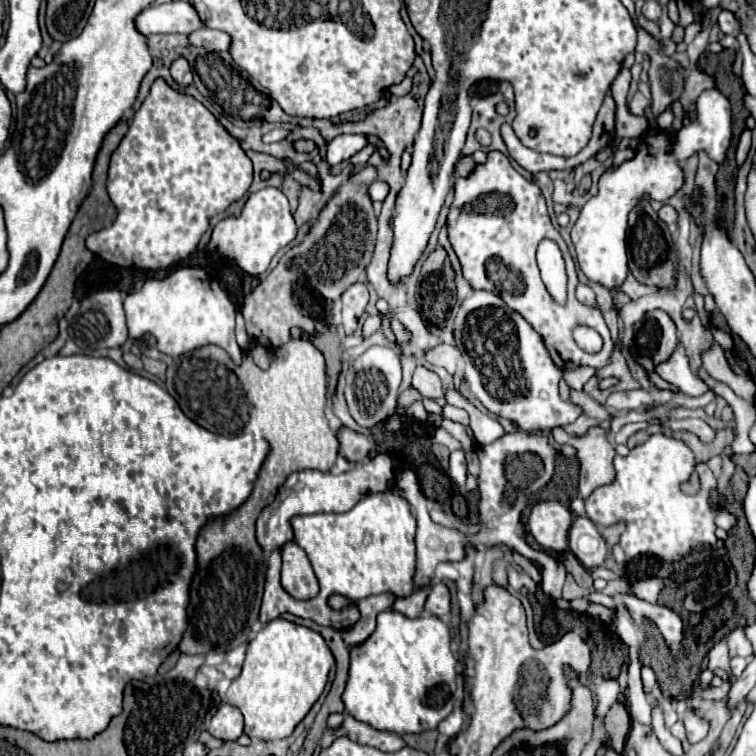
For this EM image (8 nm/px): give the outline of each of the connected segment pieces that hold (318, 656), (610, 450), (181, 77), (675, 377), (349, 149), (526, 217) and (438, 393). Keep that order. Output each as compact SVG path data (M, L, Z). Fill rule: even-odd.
M273 619L249 643L247 657L245 657L245 663L243 663L243 671L231 683L231 687L227 691L227 703L235 705L241 711L241 715L245 717L245 733L251 739L253 737L263 739L263 741L285 739L303 721L303 717L309 713L313 703L323 693L327 679L329 679L329 671L331 671L333 665L335 665L335 657L317 631L311 631L303 625L285 621L285 619Z
M589 427L587 433L583 433L581 437L567 439L567 445L571 445L577 451L577 459L581 463L579 495L583 499L587 499L593 493L593 489L613 481L615 447L605 427Z
M179 57L171 63L171 77L179 83L179 85L189 85L193 81L193 75L191 75L191 65L187 63L187 59Z
M681 345L673 351L673 355L667 361L663 361L655 367L655 373L661 375L665 381L677 385L683 393L687 393L691 397L699 397L707 391L707 385L703 381L699 381L697 375L691 371L689 357Z
M337 135L327 143L327 161L339 165L367 145L367 135Z
M489 151L487 161L477 165L467 177L451 177L455 197L449 207L447 215L447 233L449 233L449 243L459 257L461 271L465 281L473 289L485 289L495 295L501 295L501 299L517 313L521 313L533 329L543 337L545 347L553 359L553 363L563 369L577 369L581 365L587 367L605 367L609 363L609 355L613 349L613 341L609 337L609 329L601 317L601 311L595 307L587 307L577 301L575 297L575 287L577 287L577 273L575 273L575 263L567 251L567 245L561 237L561 233L551 225L545 199L541 189L533 183L527 181L523 175L519 175L509 159L499 153L499 151ZM541 239L551 239L559 245L565 265L567 265L567 305L559 305L545 285L541 285L539 269L535 263L535 251ZM497 259L505 265L505 279L491 279L487 275L487 261ZM577 325L585 325L595 329L603 337L603 349L599 353L587 353L583 351L575 339L573 339L573 329Z
M417 365L415 367L415 373L413 373L413 387L427 399L441 399L445 393L443 393L443 387L441 387L441 379L437 373L425 369L423 365Z

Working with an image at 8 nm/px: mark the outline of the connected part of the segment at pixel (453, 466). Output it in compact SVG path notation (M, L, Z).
M461 449L451 451L451 457L449 457L449 477L451 477L457 485L463 485L463 483L465 483L465 475L467 475L465 453L463 453Z

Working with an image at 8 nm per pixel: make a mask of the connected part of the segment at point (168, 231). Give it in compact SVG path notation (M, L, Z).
M163 77L155 79L151 91L139 111L135 111L129 131L111 155L107 193L117 207L113 227L101 229L87 237L87 249L119 267L137 269L169 269L187 259L201 235L209 227L209 219L225 211L233 201L241 199L253 181L253 165L239 141L217 121L217 117L195 97L175 91Z

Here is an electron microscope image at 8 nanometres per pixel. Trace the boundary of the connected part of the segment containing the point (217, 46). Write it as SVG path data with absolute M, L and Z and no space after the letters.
M207 27L191 33L189 41L197 47L205 47L207 51L229 51L231 47L231 37L227 37L227 33L207 29Z

